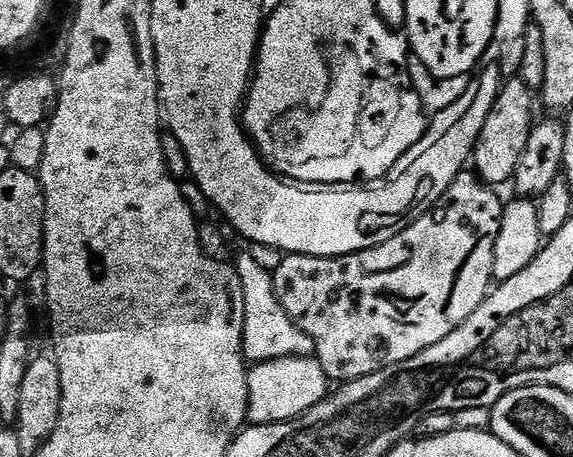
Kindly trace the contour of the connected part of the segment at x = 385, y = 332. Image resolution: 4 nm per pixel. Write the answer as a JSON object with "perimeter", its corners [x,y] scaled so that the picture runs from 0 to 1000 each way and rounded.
{"perimeter":[[[810,374],[791,392],[789,405],[770,427],[766,440],[752,451],[747,466],[735,470],[721,490],[707,497],[707,505],[686,514],[686,523],[679,523],[658,540],[644,540],[637,549],[623,549],[600,562],[534,562],[524,554],[510,554],[492,565],[494,573],[487,580],[487,597],[483,589],[478,600],[480,619],[487,628],[503,624],[508,630],[508,650],[496,648],[492,652],[494,678],[508,691],[518,716],[525,716],[525,724],[532,724],[532,733],[539,733],[548,779],[555,788],[558,807],[571,823],[572,836],[621,834],[637,821],[651,821],[672,803],[707,794],[714,786],[721,786],[721,777],[756,759],[756,751],[770,751],[770,742],[777,742],[777,733],[784,733],[798,716],[805,716],[812,707],[812,698],[818,698],[818,689],[825,689],[825,681],[832,681],[832,672],[839,672],[839,663],[850,652],[860,624],[860,540],[867,532],[867,514],[874,505],[874,477],[881,446],[880,433],[871,433],[864,422],[869,420],[859,407],[838,396],[827,376]]]}

